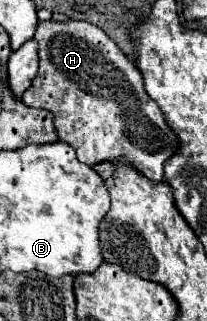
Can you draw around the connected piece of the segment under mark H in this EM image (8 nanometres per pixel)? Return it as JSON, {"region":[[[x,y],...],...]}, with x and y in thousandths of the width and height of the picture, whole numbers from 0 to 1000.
{"region":[[[367,62],[184,69],[164,125],[184,125],[193,212],[155,249],[155,268],[106,293],[106,318],[126,330],[213,336],[261,355],[280,430],[367,467],[367,486],[396,511],[454,517],[502,498],[580,492],[638,505],[725,561],[783,561],[792,505],[870,467],[870,430],[812,393],[773,330],[705,293],[676,218],[589,168],[560,131],[493,87]]]}

